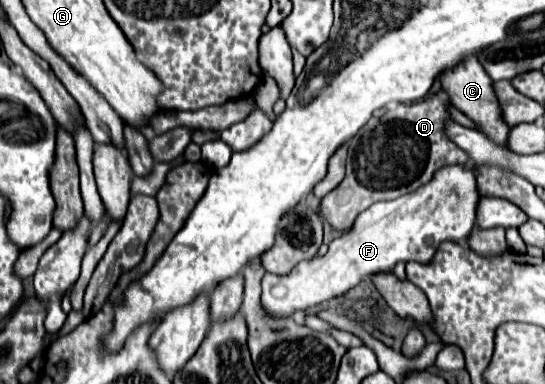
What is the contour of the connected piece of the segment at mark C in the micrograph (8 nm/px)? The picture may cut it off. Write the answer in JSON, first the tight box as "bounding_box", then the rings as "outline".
{"bounding_box":[440,59,512,151],"outline":[[[478,59],[464,61],[464,65],[458,65],[456,69],[452,69],[452,73],[446,73],[444,77],[440,77],[440,81],[442,81],[442,89],[448,91],[448,95],[452,97],[452,105],[458,111],[462,111],[466,117],[470,117],[476,123],[476,129],[482,131],[488,139],[492,139],[502,149],[510,151],[508,149],[508,135],[510,135],[512,127],[502,117],[502,107],[496,97],[496,91],[494,91],[494,81],[488,77],[488,73],[480,65],[480,61]]]}

